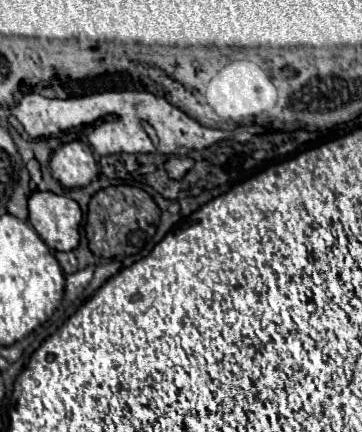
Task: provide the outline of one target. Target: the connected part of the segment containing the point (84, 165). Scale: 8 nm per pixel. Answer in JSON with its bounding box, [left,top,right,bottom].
[50,140,98,188]

